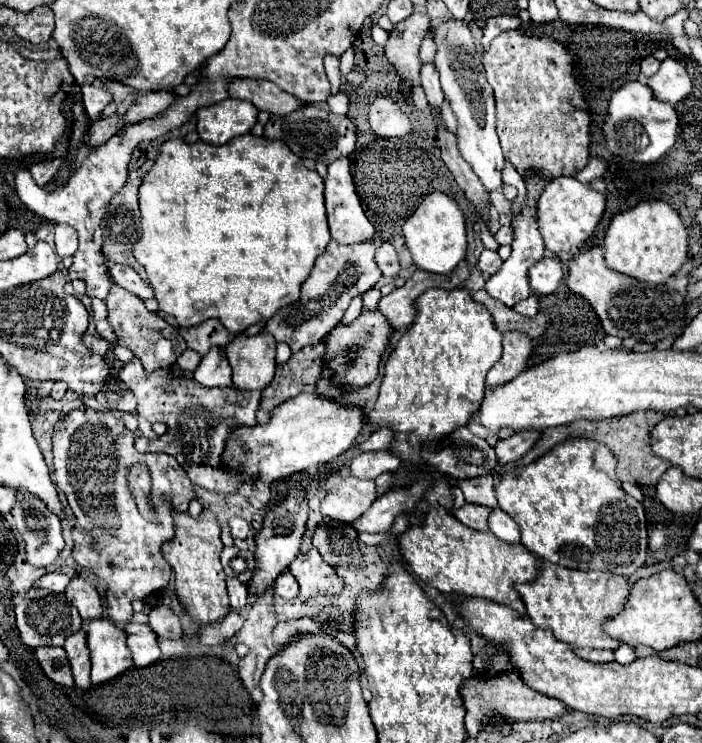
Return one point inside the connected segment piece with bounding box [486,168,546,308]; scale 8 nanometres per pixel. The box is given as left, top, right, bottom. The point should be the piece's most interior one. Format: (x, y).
(509, 285)

